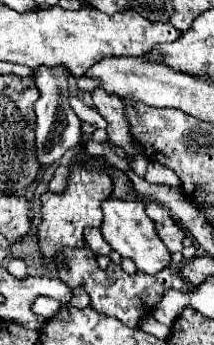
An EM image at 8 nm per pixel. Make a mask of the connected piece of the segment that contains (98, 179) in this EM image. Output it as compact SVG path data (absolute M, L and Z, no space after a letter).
M81 145L77 159L71 163L71 179L67 179L67 191L53 193L47 191L41 195L41 223L37 227L39 247L45 253L45 263L49 265L55 259L55 253L63 247L83 247L83 229L85 227L99 227L103 213L101 203L111 195L113 183L107 171L87 171L87 167L79 167L79 163L87 163L91 159Z

